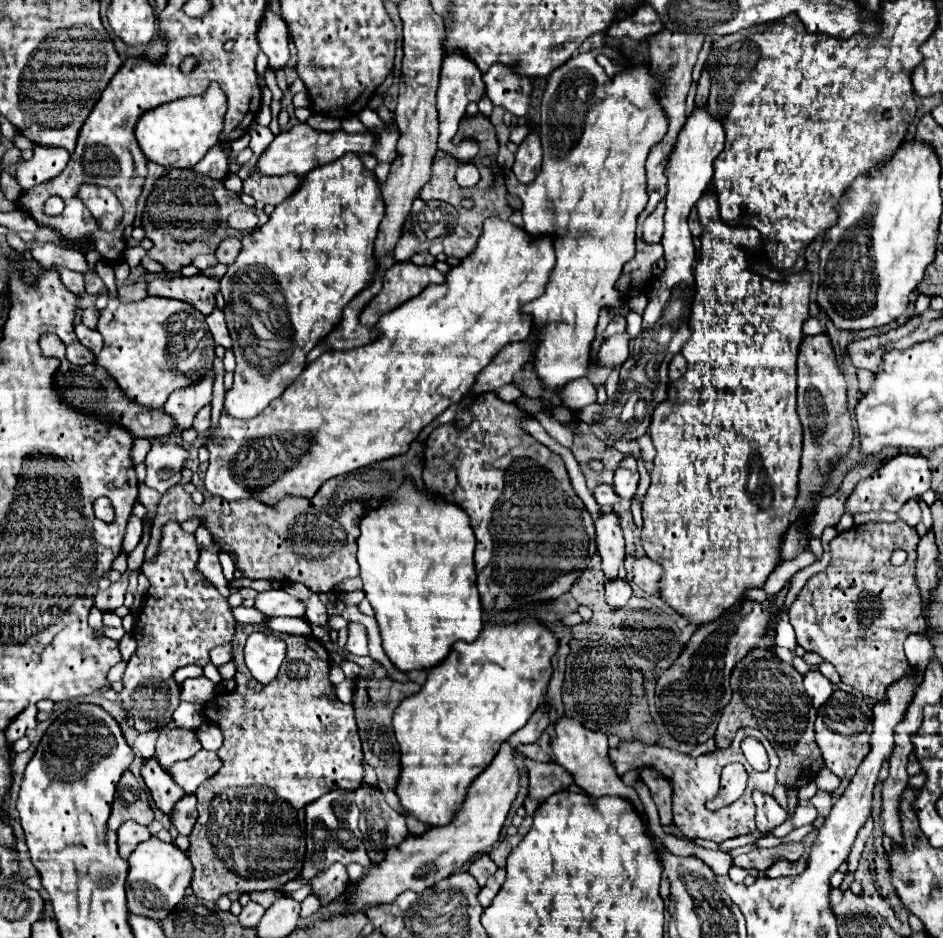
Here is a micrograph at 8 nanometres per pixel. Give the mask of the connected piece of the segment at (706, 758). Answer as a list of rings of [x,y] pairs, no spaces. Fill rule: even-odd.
[[[750,728],[750,736],[754,736],[756,740],[760,740],[770,756],[770,770],[768,772],[756,772],[752,770],[752,766],[748,764],[748,760],[744,758],[742,750],[740,750],[740,742],[742,742],[742,732],[736,736],[734,744],[730,744],[726,750],[714,750],[712,754],[702,754],[698,758],[692,758],[688,754],[680,754],[676,750],[668,750],[662,746],[650,746],[650,744],[642,744],[642,742],[620,742],[620,746],[616,750],[610,750],[610,758],[616,766],[618,776],[630,772],[630,770],[642,770],[642,768],[654,768],[656,772],[660,772],[664,778],[668,778],[672,782],[672,812],[674,812],[674,824],[678,826],[678,830],[694,840],[694,838],[704,838],[704,840],[712,840],[712,842],[724,842],[728,838],[736,838],[740,834],[752,834],[756,830],[756,806],[752,800],[752,792],[760,790],[764,794],[774,792],[774,774],[776,774],[776,766],[778,766],[778,756],[774,752],[774,748],[770,746],[770,742],[762,736],[760,730]],[[730,762],[742,762],[744,768],[750,774],[750,782],[746,788],[746,796],[744,796],[744,804],[732,804],[726,808],[720,808],[716,812],[708,812],[704,808],[704,802],[714,798],[718,788],[720,788],[720,772],[726,764]]]

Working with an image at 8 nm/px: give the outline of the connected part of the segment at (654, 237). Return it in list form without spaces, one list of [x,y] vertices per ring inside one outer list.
[[[658,204],[658,208],[644,220],[644,232],[642,232],[642,238],[644,242],[650,242],[650,244],[658,244],[660,238],[662,238],[662,232],[664,232],[664,204]]]

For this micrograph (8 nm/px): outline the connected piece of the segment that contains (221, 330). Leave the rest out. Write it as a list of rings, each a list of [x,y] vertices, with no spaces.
[[[216,308],[216,310],[206,318],[206,322],[208,322],[208,328],[210,328],[210,332],[212,332],[214,342],[216,342],[218,346],[224,346],[226,350],[230,350],[230,348],[232,348],[232,340],[230,340],[226,322],[224,322],[224,312]]]

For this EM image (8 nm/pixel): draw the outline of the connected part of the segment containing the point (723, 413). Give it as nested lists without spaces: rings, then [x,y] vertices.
[[[706,192],[706,194],[702,196],[702,200],[698,202],[696,210],[698,210],[698,216],[700,216],[700,224],[702,224],[704,228],[702,228],[702,250],[700,250],[700,260],[698,260],[698,264],[696,264],[696,268],[694,268],[694,276],[696,276],[696,296],[694,296],[692,316],[690,316],[690,330],[692,330],[692,336],[690,336],[690,340],[686,342],[686,346],[682,348],[682,354],[684,354],[684,358],[688,360],[688,370],[686,370],[686,374],[684,374],[680,380],[676,380],[676,382],[670,384],[668,400],[656,406],[654,416],[652,416],[652,424],[650,424],[650,428],[648,428],[652,440],[654,440],[656,458],[654,458],[654,470],[650,472],[650,476],[652,476],[652,484],[650,484],[650,488],[648,488],[648,494],[646,494],[646,498],[644,498],[644,506],[642,506],[642,520],[644,520],[644,526],[642,526],[642,532],[640,532],[640,544],[642,544],[644,552],[646,552],[646,556],[648,556],[650,560],[654,560],[654,562],[660,562],[662,568],[664,568],[662,578],[660,578],[660,582],[658,582],[660,598],[662,598],[670,608],[674,608],[678,614],[682,614],[682,616],[688,620],[688,624],[692,624],[692,626],[702,626],[702,624],[708,624],[708,622],[714,622],[716,618],[720,618],[720,614],[724,614],[724,610],[736,606],[736,602],[740,602],[740,598],[744,598],[744,594],[746,594],[748,588],[760,588],[760,586],[766,582],[766,578],[770,576],[770,572],[780,564],[780,538],[784,538],[784,534],[786,534],[786,530],[788,530],[788,526],[790,526],[790,514],[792,514],[792,508],[794,508],[794,502],[796,502],[796,496],[798,496],[798,470],[800,470],[800,452],[802,452],[802,424],[800,424],[800,420],[798,420],[798,412],[796,412],[796,356],[798,356],[800,342],[802,342],[802,338],[804,338],[804,334],[802,334],[802,324],[804,324],[806,318],[810,316],[810,314],[808,314],[810,272],[804,270],[802,274],[786,274],[786,280],[784,280],[784,282],[764,280],[762,276],[758,276],[758,274],[754,274],[754,272],[748,270],[748,268],[750,268],[750,262],[748,262],[746,252],[742,250],[742,246],[750,246],[752,250],[756,250],[756,248],[760,246],[760,238],[748,238],[748,240],[744,240],[744,242],[742,242],[740,238],[734,238],[734,240],[728,238],[728,236],[724,234],[724,226],[720,224],[718,204],[716,204],[716,196],[714,196],[712,192]]]

